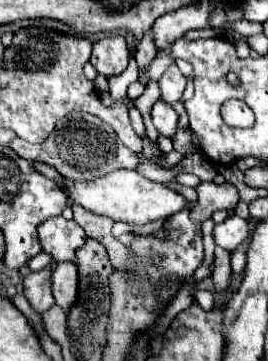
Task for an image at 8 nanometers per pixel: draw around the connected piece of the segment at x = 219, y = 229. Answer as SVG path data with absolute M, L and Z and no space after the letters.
M229 216L225 222L215 224L213 228L213 242L217 246L221 246L227 252L233 252L249 234L249 226L247 220L239 218L239 216Z

